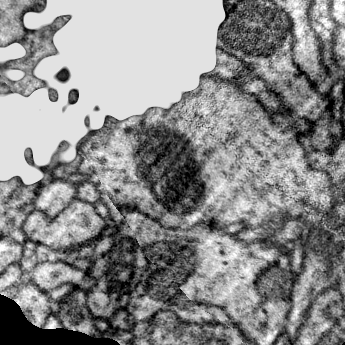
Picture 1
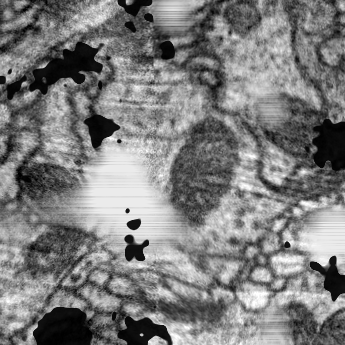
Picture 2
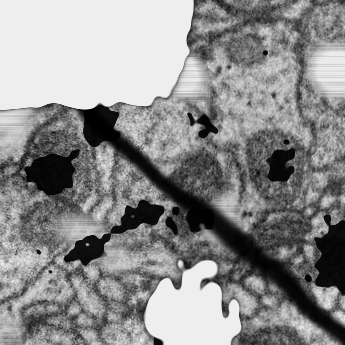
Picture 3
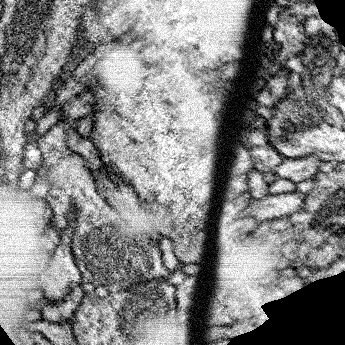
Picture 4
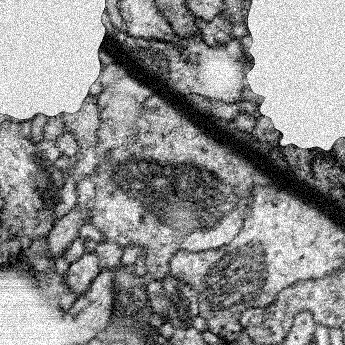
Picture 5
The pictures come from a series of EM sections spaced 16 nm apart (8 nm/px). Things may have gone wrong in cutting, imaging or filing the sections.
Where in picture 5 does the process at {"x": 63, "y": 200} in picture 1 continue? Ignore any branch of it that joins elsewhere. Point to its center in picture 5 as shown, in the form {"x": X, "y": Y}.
{"x": 81, "y": 273}

